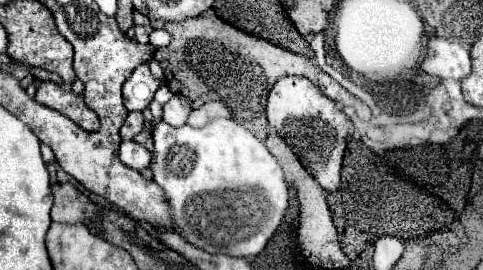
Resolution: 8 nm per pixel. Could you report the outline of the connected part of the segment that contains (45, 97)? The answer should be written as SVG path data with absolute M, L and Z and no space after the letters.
M41 82L35 94L35 100L43 106L49 106L63 116L71 118L77 126L83 126L87 132L99 130L99 120L93 110L89 110L81 96L75 96L69 88L55 82Z

